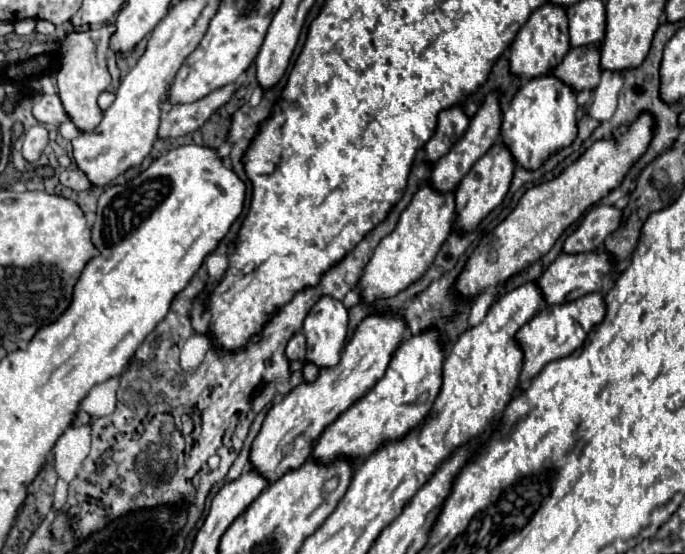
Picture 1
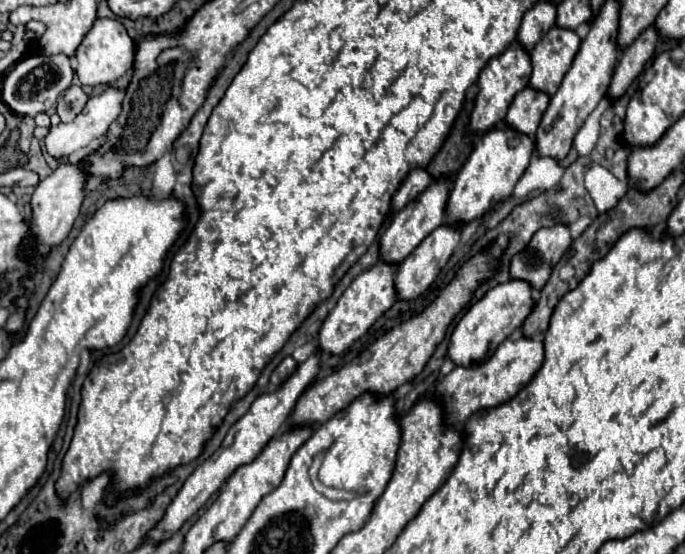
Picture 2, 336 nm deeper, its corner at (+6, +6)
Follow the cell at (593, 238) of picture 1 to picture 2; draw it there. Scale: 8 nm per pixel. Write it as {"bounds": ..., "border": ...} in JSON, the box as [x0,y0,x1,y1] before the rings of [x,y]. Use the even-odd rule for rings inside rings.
{"bounds":[511,224,571,292],"border":[[[559,224],[553,228],[537,230],[529,246],[511,258],[511,280],[529,282],[529,286],[533,286],[533,292],[539,292],[547,284],[553,266],[561,260],[569,246],[571,236],[567,226]]]}

